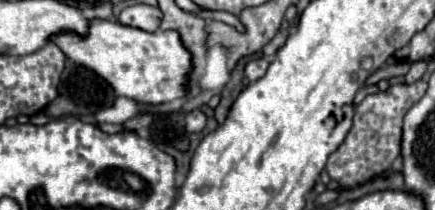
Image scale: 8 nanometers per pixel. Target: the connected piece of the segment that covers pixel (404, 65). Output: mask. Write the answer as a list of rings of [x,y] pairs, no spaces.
[[[390,60],[390,62],[386,62],[376,74],[372,74],[372,76],[366,80],[366,84],[376,84],[376,82],[380,82],[380,80],[388,80],[388,78],[392,78],[392,76],[404,76],[404,74],[408,72],[408,68],[410,68],[408,62]]]

